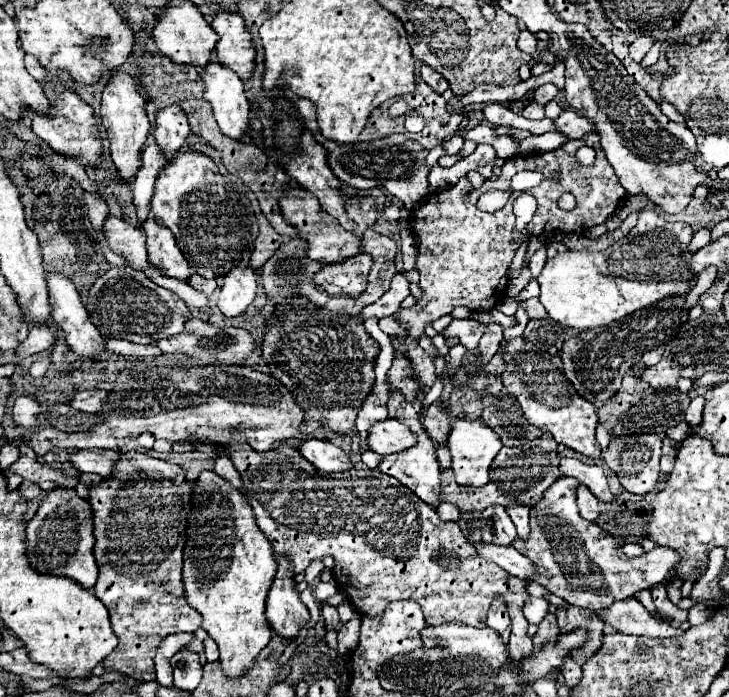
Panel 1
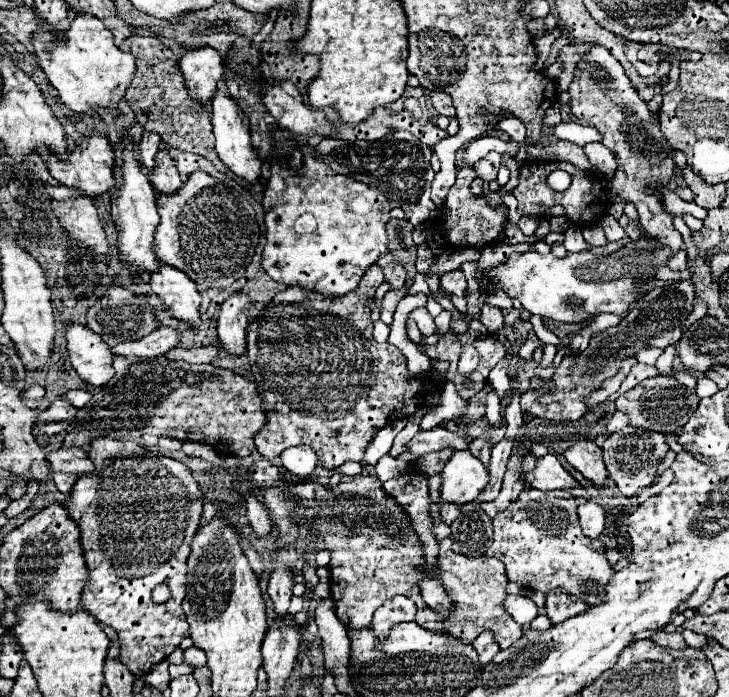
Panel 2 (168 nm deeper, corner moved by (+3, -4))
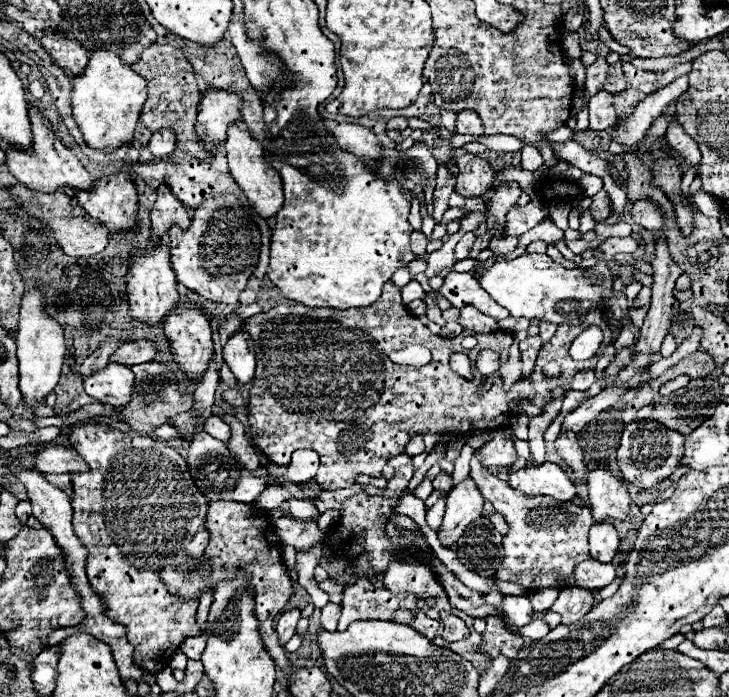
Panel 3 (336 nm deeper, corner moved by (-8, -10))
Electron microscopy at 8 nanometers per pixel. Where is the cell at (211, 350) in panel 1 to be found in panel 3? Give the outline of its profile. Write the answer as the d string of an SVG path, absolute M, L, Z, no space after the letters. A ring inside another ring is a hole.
M138 339L138 341L128 341L122 343L120 349L116 349L116 353L110 357L110 361L122 363L122 365L138 365L138 363L146 363L146 361L154 361L158 355L158 345L150 339Z

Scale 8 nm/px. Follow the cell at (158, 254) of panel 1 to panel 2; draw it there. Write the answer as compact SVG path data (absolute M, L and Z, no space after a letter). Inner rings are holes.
M161 263L159 271L151 273L149 285L151 291L161 297L163 307L171 317L187 323L193 329L199 329L201 295L197 291L197 285L185 273Z

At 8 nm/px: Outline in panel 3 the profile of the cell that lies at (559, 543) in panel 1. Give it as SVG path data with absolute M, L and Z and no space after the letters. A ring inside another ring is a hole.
M476 457L470 461L470 477L508 523L508 533L502 541L504 559L496 577L500 581L518 583L526 591L544 587L574 587L576 565L590 557L588 529L594 523L590 509L580 499L574 499L572 503L560 503L544 495L524 495L522 491L510 487L508 481L494 477Z

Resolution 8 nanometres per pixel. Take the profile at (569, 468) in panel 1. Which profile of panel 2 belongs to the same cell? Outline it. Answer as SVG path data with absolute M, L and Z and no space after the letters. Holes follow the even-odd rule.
M545 455L545 457L537 459L535 467L525 475L525 481L529 483L529 487L541 489L541 491L577 487L577 481L561 467L561 463L555 455Z

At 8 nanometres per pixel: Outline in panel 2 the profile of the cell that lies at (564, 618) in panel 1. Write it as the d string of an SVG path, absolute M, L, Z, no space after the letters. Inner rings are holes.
M553 591L545 599L545 609L547 609L547 617L551 619L551 623L561 623L561 621L585 611L587 605L581 599L573 597L571 593Z

